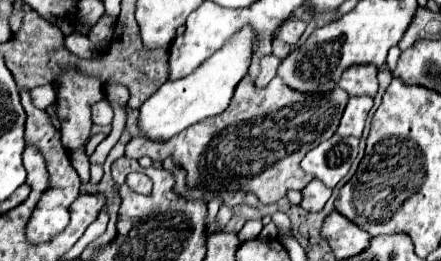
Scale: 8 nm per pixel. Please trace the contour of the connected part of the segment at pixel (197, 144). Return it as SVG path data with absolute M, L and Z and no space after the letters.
M244 77L236 85L224 113L208 117L162 143L134 137L126 147L126 155L132 159L148 155L154 161L164 161L166 157L174 159L174 165L186 171L190 189L246 191L254 193L264 205L278 203L288 189L304 189L312 181L312 177L300 169L300 161L310 149L334 135L348 103L348 93L340 87L328 95L306 95L310 93L288 89L280 77L274 77L264 89L258 89Z

